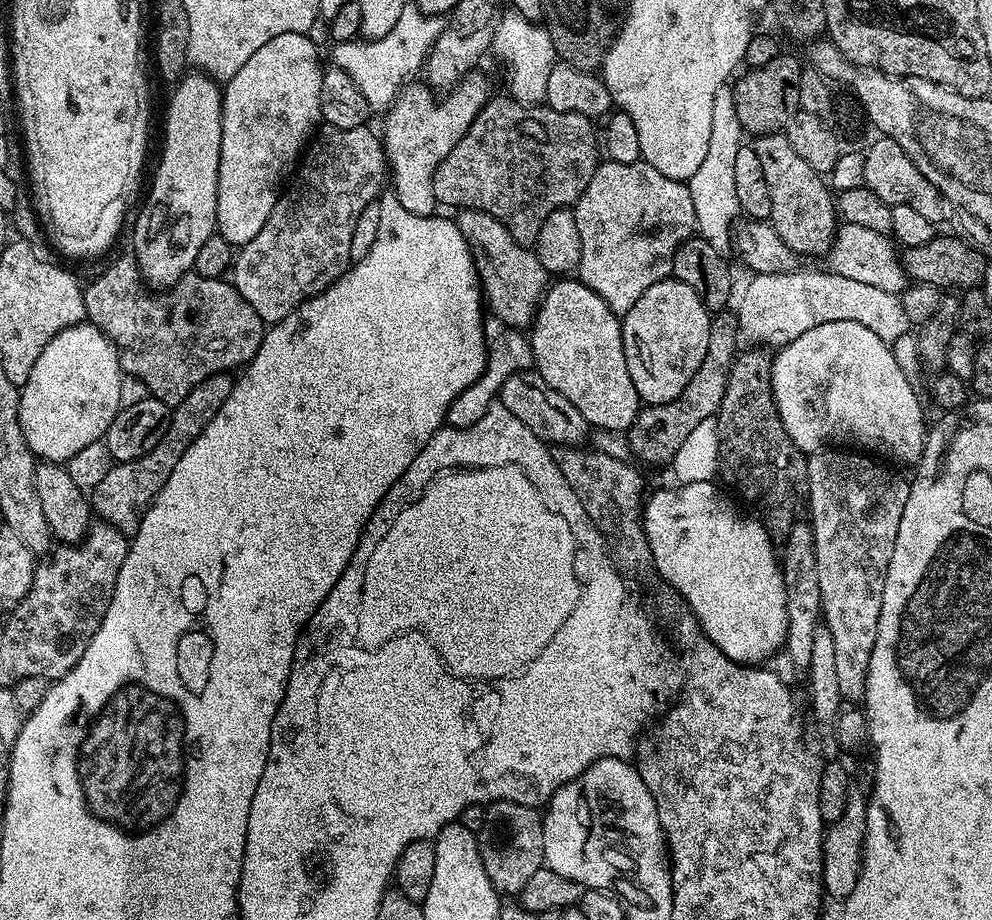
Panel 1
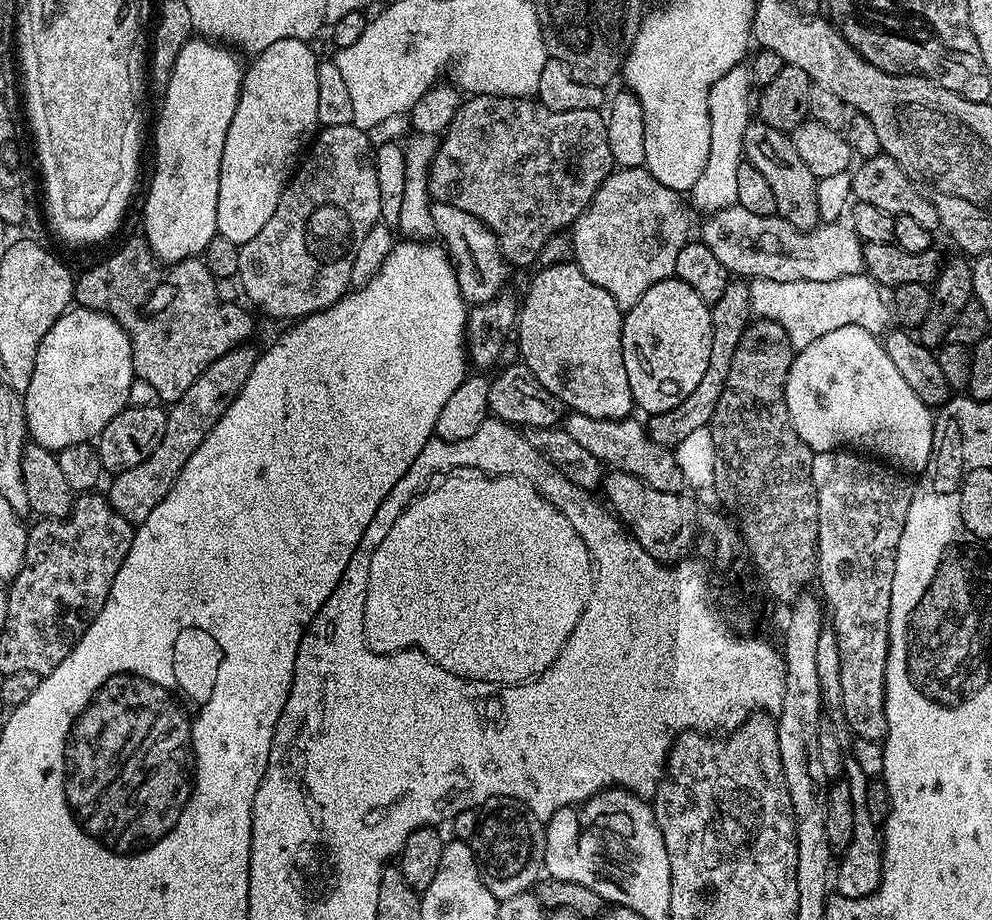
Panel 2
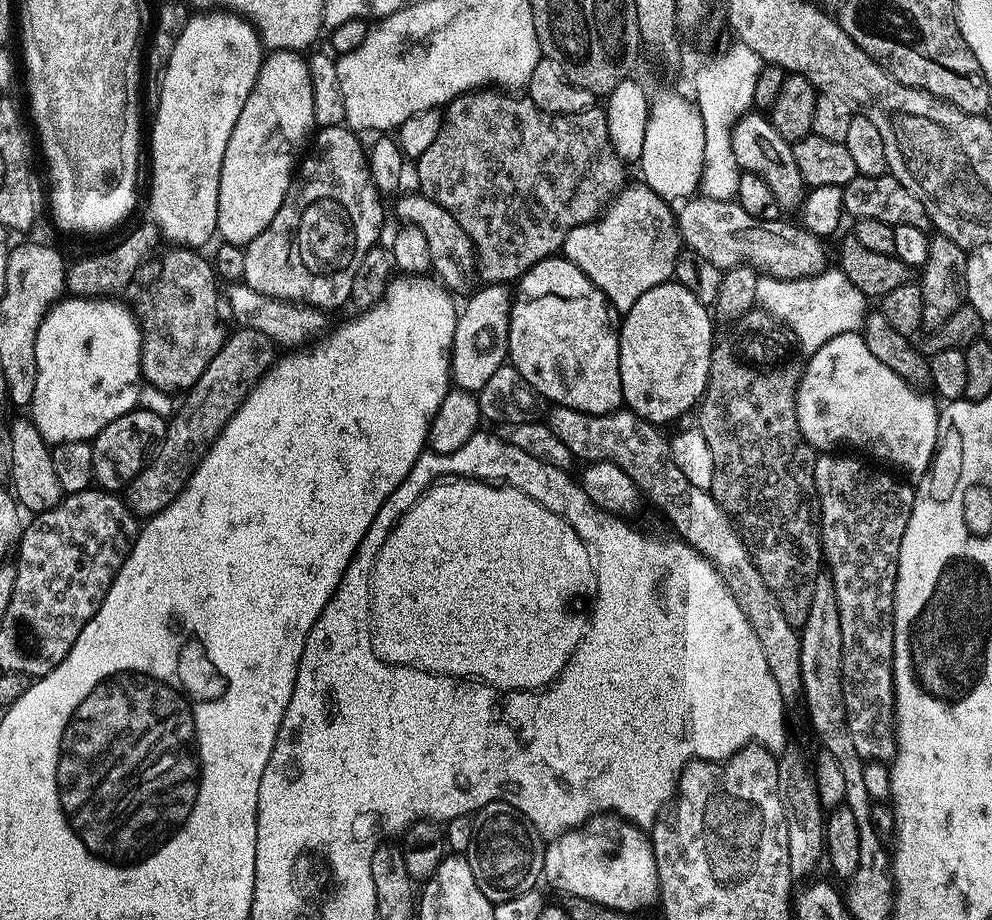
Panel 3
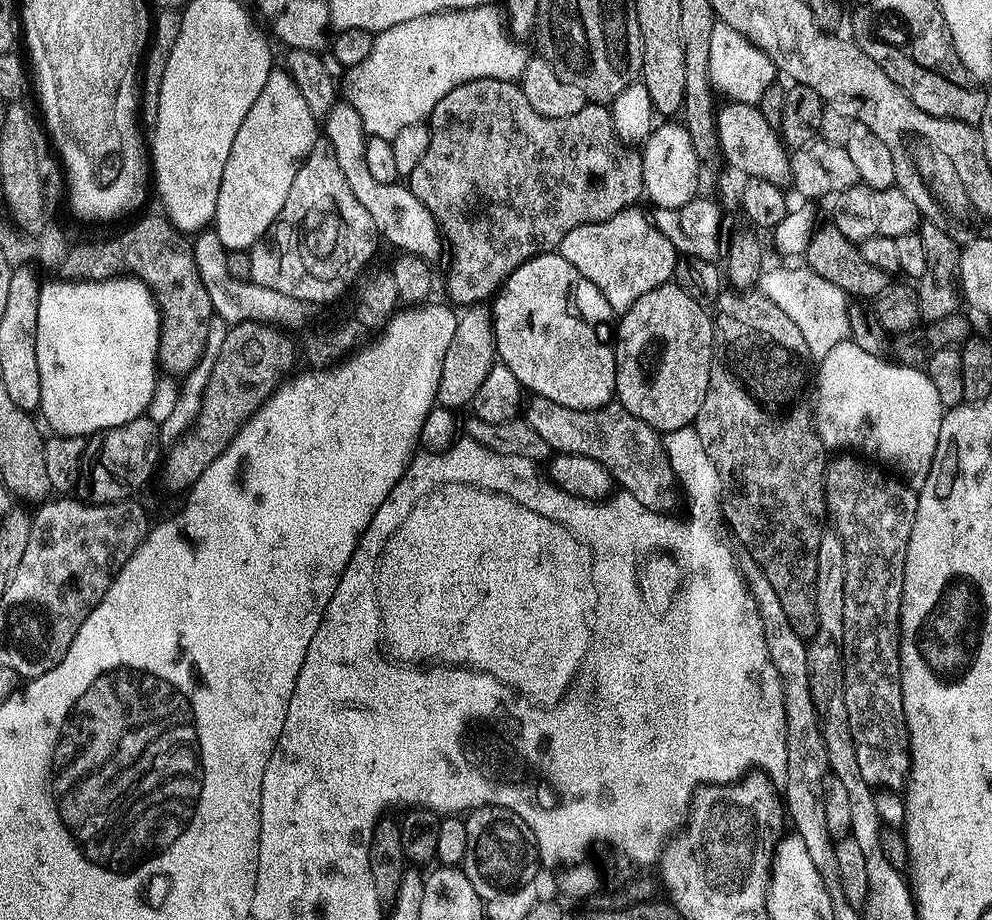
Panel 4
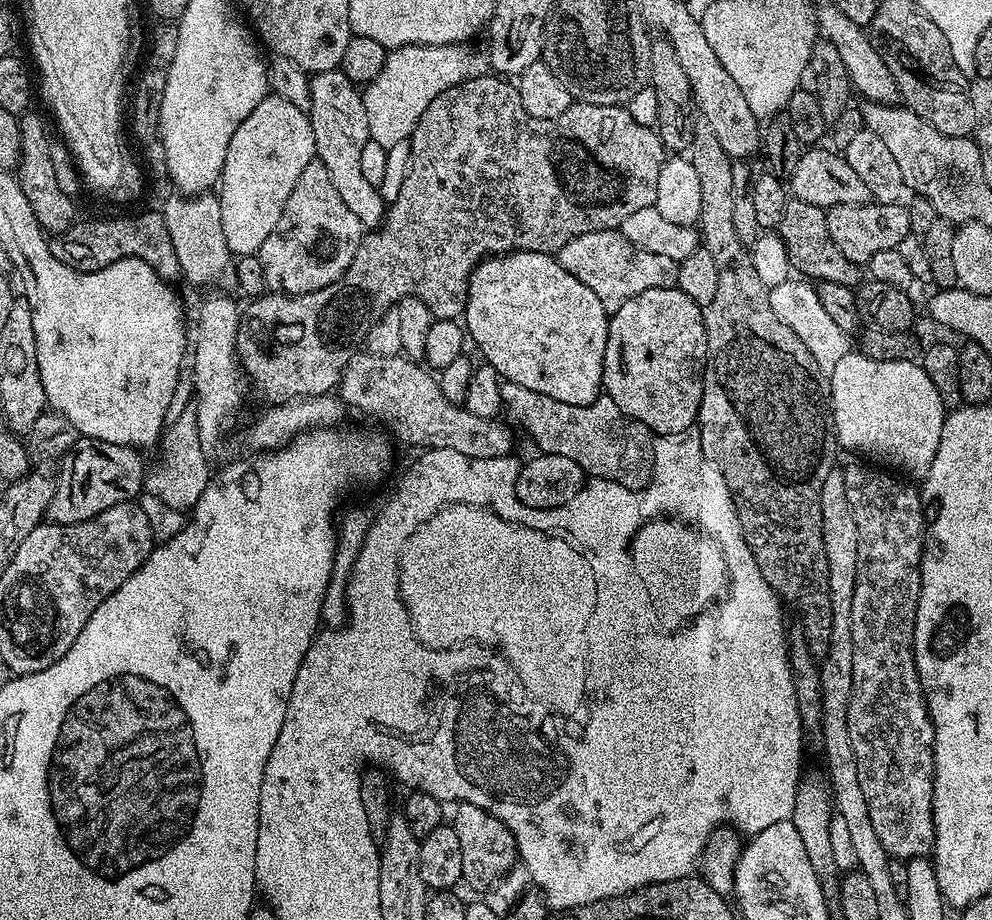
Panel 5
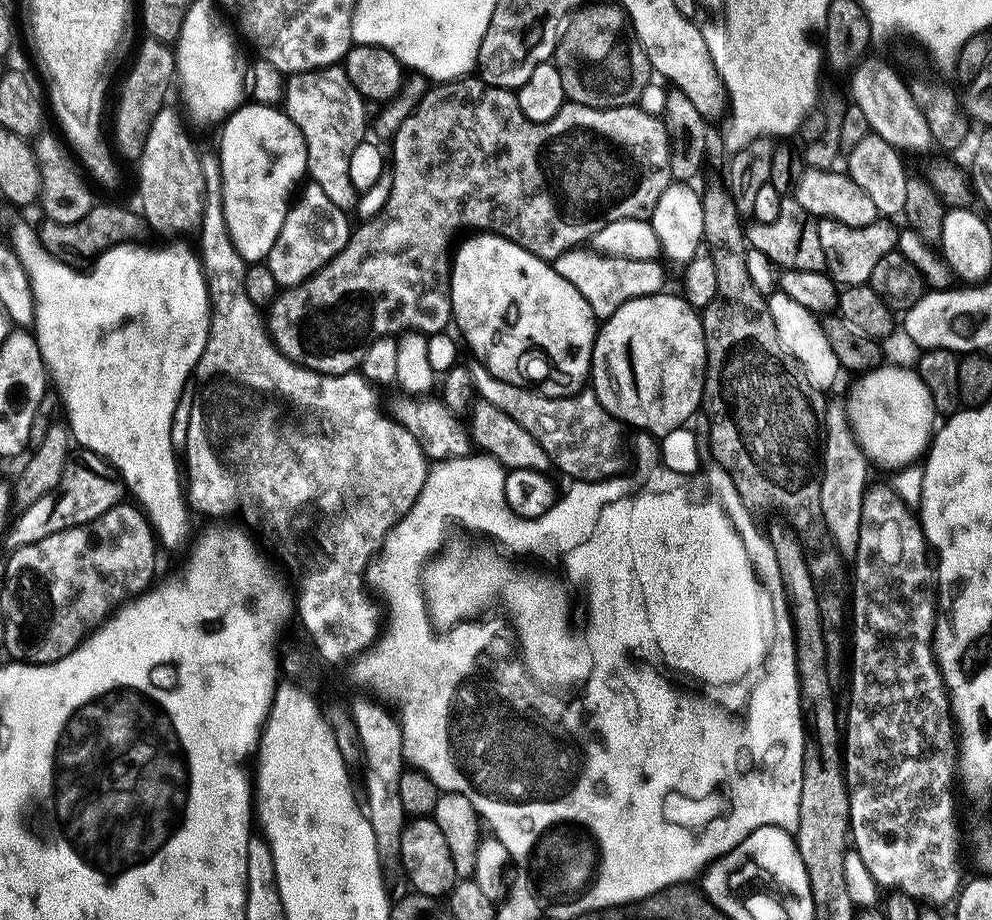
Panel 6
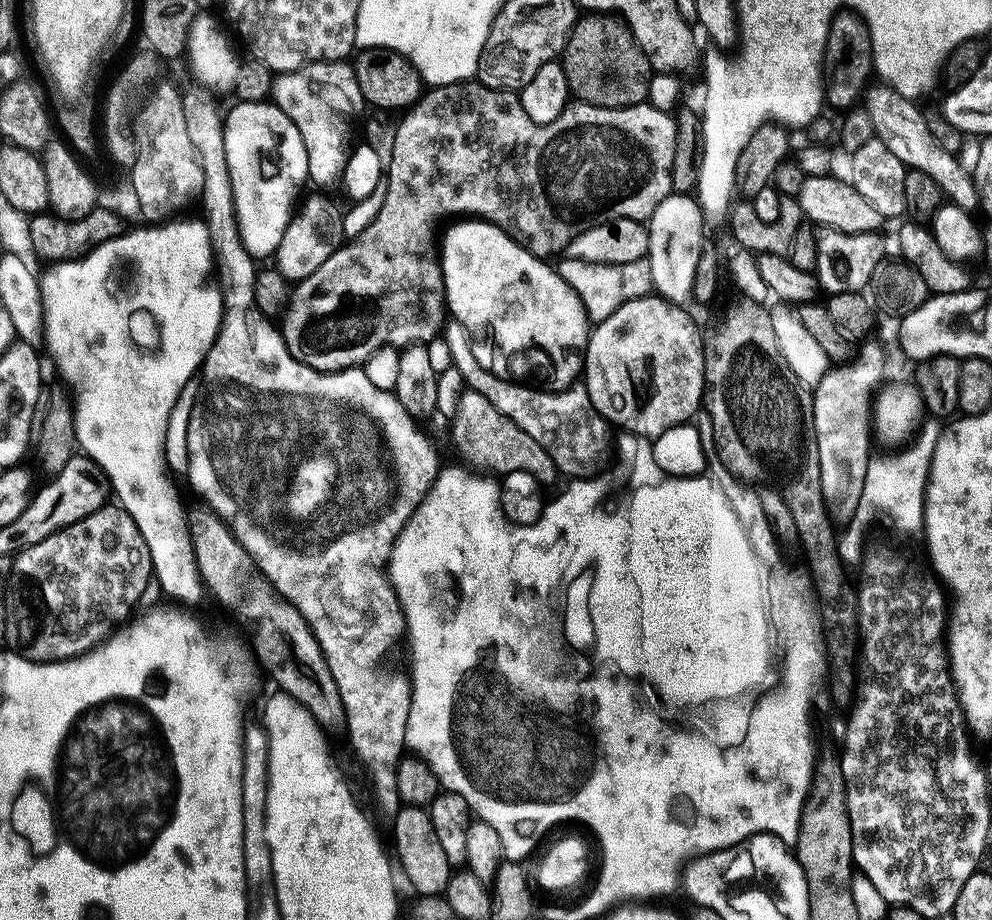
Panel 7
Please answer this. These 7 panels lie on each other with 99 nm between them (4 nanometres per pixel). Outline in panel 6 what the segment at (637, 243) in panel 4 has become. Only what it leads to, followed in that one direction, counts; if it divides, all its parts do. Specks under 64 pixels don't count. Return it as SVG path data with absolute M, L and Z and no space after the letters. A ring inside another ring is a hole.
M587 247L571 248L563 252L554 262L555 270L590 302L590 310L598 318L607 318L626 302L634 298L649 296L665 291L664 268L660 260L639 260L638 258L616 258Z

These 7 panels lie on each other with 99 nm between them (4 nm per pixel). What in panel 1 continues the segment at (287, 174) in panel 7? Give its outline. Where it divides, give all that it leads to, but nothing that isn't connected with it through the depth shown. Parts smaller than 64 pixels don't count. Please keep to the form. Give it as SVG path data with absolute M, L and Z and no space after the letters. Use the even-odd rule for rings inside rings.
M303 32L278 34L262 50L254 50L250 62L223 85L216 228L234 246L250 242L266 226L288 163L305 151L321 123L324 68L316 52L318 45Z

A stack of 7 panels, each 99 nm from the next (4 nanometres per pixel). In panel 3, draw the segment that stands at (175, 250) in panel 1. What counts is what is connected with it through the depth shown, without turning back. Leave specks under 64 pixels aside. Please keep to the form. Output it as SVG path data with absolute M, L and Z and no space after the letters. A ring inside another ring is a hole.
M215 10L216 12L204 12L201 16L189 15L185 29L181 37L174 45L173 53L160 77L160 101L154 111L156 121L152 124L152 216L151 223L160 229L165 240L176 246L186 248L203 249L203 244L211 236L217 235L216 223L218 222L218 186L222 174L222 158L226 154L226 142L230 142L230 134L234 130L234 122L238 122L238 114L242 114L242 106L246 106L246 98L250 98L250 90L254 90L256 79L260 73L260 67L266 55L266 49L260 39L259 32L245 17L231 10Z

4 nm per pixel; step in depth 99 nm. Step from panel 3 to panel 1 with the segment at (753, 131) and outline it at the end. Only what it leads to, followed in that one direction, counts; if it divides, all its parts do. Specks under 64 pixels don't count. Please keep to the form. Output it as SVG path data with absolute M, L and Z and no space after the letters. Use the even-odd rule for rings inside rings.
M771 132L755 137L754 147L762 161L766 182L770 186L770 223L778 238L782 238L782 242L786 242L786 246L790 246L790 250L795 252L797 257L823 257L832 247L832 241L838 231L836 201L825 177L815 172L794 151L794 146L790 146L783 132Z

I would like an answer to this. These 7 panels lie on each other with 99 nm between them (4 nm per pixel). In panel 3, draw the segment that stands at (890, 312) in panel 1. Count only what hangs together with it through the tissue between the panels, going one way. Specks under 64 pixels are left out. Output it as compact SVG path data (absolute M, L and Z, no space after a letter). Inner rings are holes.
M825 270L817 276L802 276L797 280L761 275L756 302L769 316L786 325L808 354L826 346L826 342L838 338L838 334L860 332L866 315L866 298L862 290L858 290L858 286L839 270Z

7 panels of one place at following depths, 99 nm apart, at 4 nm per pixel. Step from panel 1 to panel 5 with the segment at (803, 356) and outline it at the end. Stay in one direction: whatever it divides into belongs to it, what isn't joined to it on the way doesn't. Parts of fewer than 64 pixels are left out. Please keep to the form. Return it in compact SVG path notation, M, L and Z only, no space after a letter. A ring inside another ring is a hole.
M849 350L846 358L842 358L842 362L838 362L830 374L830 424L834 429L835 443L841 449L853 448L854 451L877 460L880 463L877 465L895 470L909 481L920 482L928 475L938 454L945 415L946 409L942 398L938 398L938 390L934 390L934 382L930 382L919 363L911 360L878 362L859 350Z

